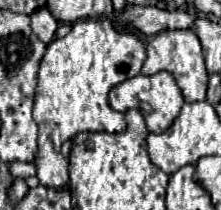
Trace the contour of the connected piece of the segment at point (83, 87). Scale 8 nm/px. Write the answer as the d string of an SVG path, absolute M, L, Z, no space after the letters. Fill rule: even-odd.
M108 18L78 20L64 38L48 44L34 94L34 120L38 124L34 166L40 184L69 188L69 161L60 148L78 132L122 132L126 128L124 114L110 108L108 92L112 86L138 76L144 60L144 42L130 30L118 30Z

